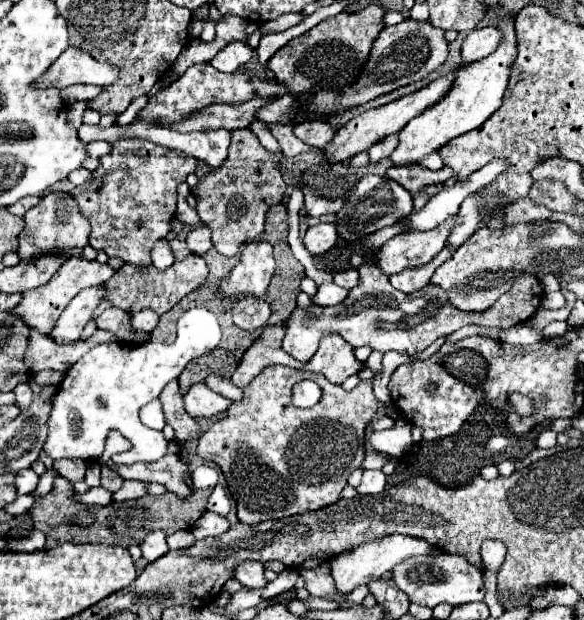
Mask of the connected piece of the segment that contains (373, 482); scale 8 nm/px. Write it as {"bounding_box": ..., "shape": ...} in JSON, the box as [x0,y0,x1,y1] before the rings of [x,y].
{"bounding_box":[356,470,386,494],"shape":[[[364,470],[364,478],[360,482],[360,486],[356,488],[358,494],[376,494],[382,492],[386,486],[386,476],[382,470]]]}

